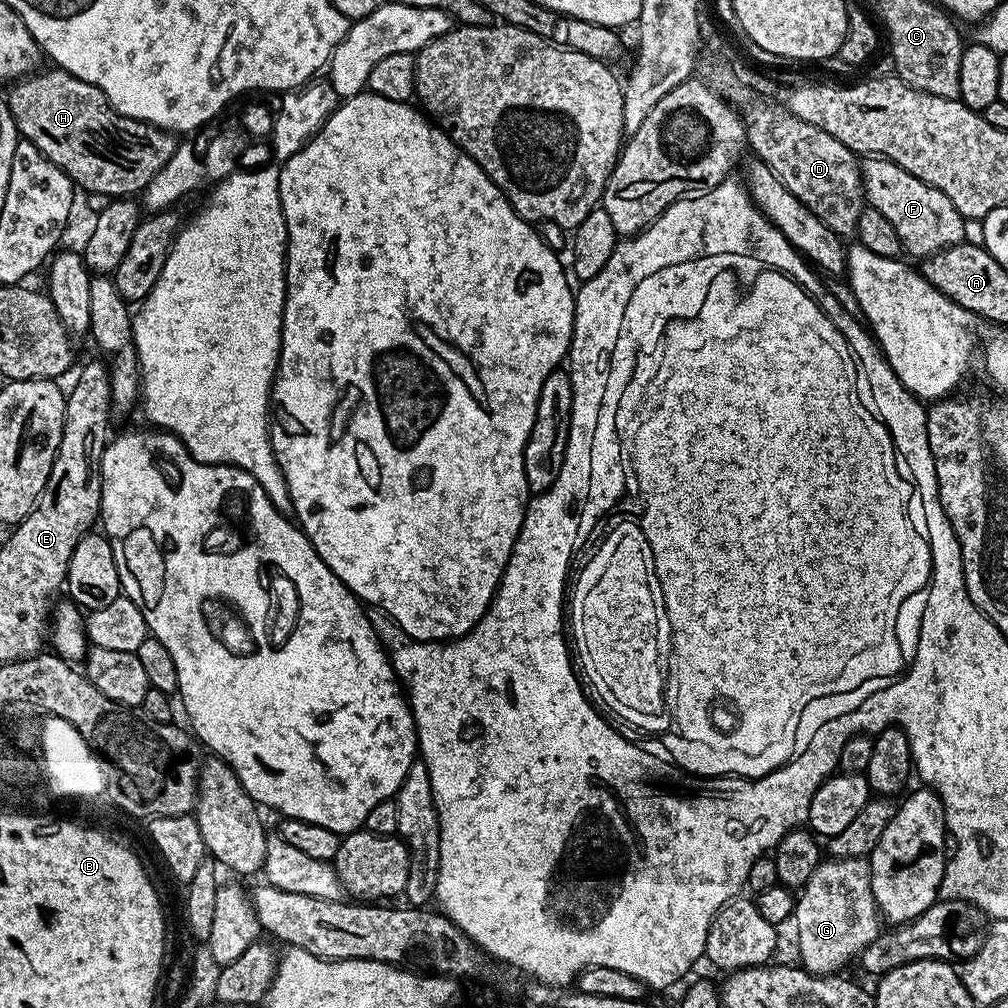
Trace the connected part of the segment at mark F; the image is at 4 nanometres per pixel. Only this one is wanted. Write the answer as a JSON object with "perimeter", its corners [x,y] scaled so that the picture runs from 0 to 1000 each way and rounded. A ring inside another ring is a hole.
{"perimeter":[[[861,155],[858,160],[853,163],[853,180],[857,183],[860,201],[867,208],[875,208],[875,213],[891,228],[900,253],[920,256],[955,239],[957,217],[935,188],[927,188],[927,185],[907,177],[907,173],[876,155]]]}

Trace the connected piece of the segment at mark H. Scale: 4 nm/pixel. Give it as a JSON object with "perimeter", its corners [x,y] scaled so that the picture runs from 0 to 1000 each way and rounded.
{"perimeter":[[[52,65],[49,68],[49,71],[40,69],[15,80],[7,88],[8,108],[16,122],[17,132],[38,145],[40,152],[50,157],[54,165],[61,167],[76,188],[84,187],[102,196],[131,196],[142,191],[149,177],[153,177],[153,173],[157,173],[157,169],[169,161],[177,142],[176,136],[151,123],[125,117],[119,111],[114,111],[111,102],[101,89],[97,89],[97,85],[89,85],[89,81],[81,81],[81,77],[62,67]]]}

